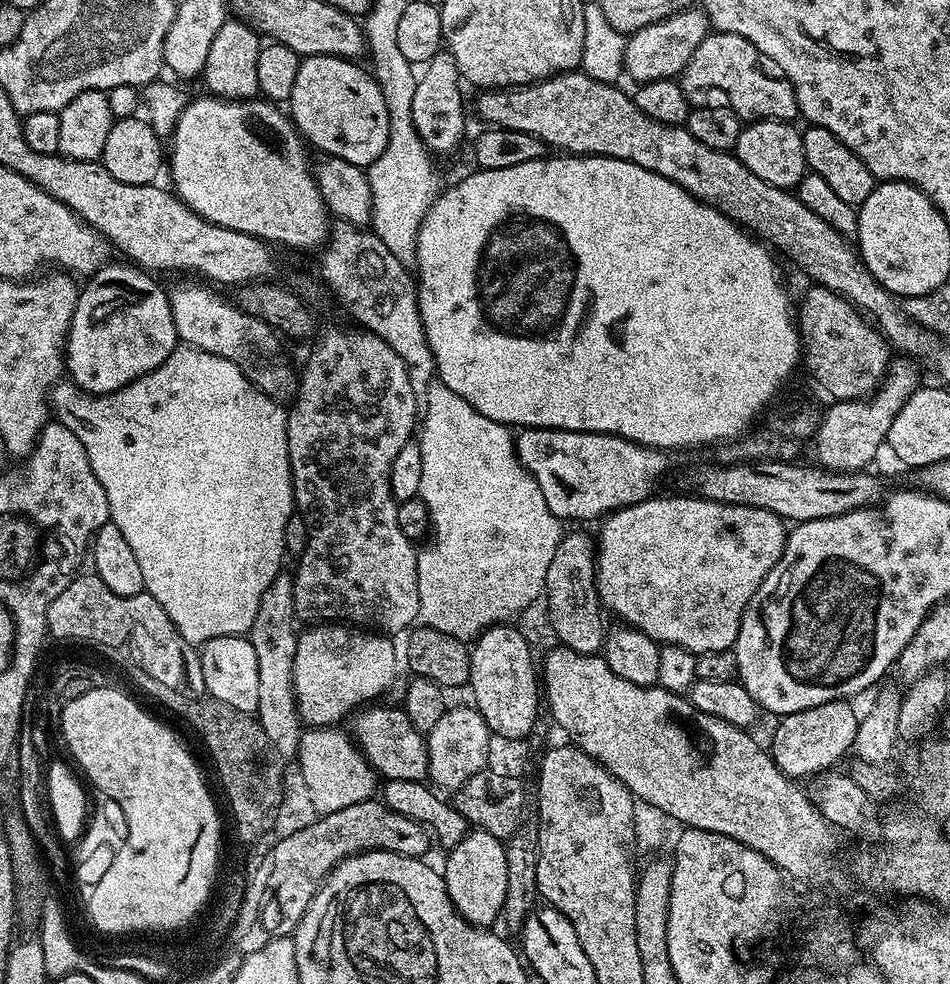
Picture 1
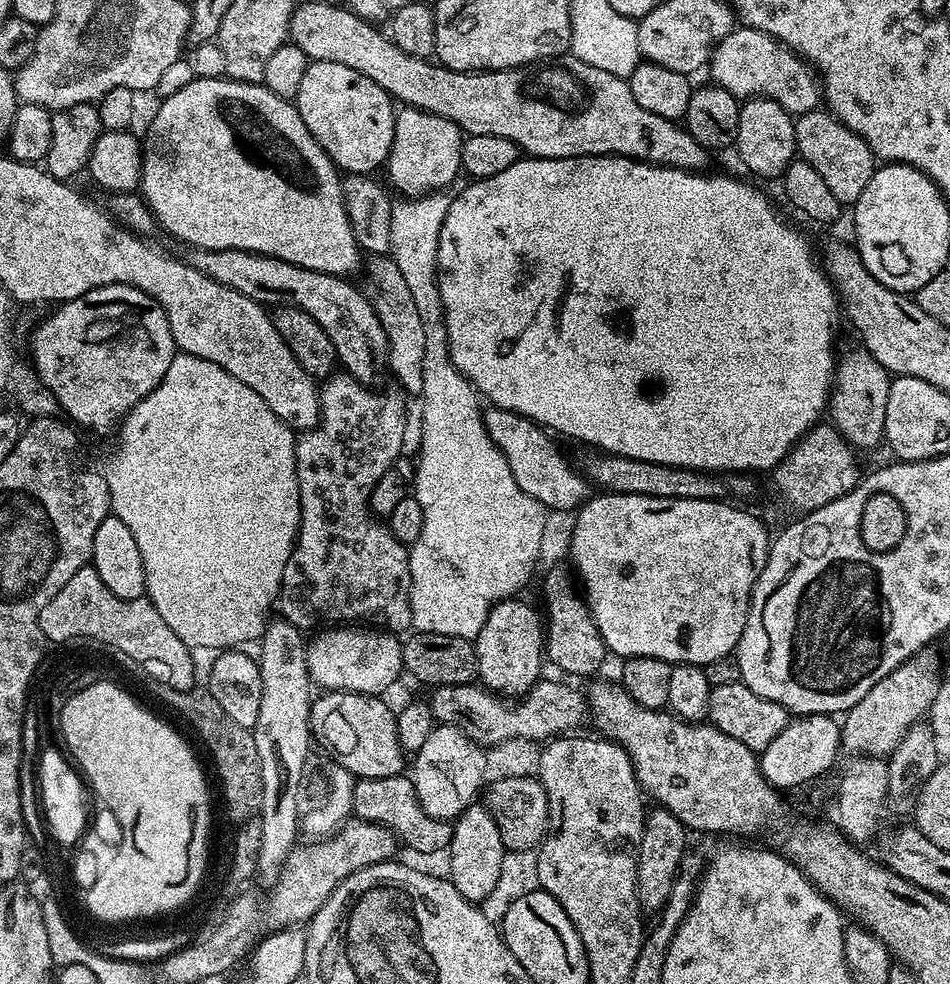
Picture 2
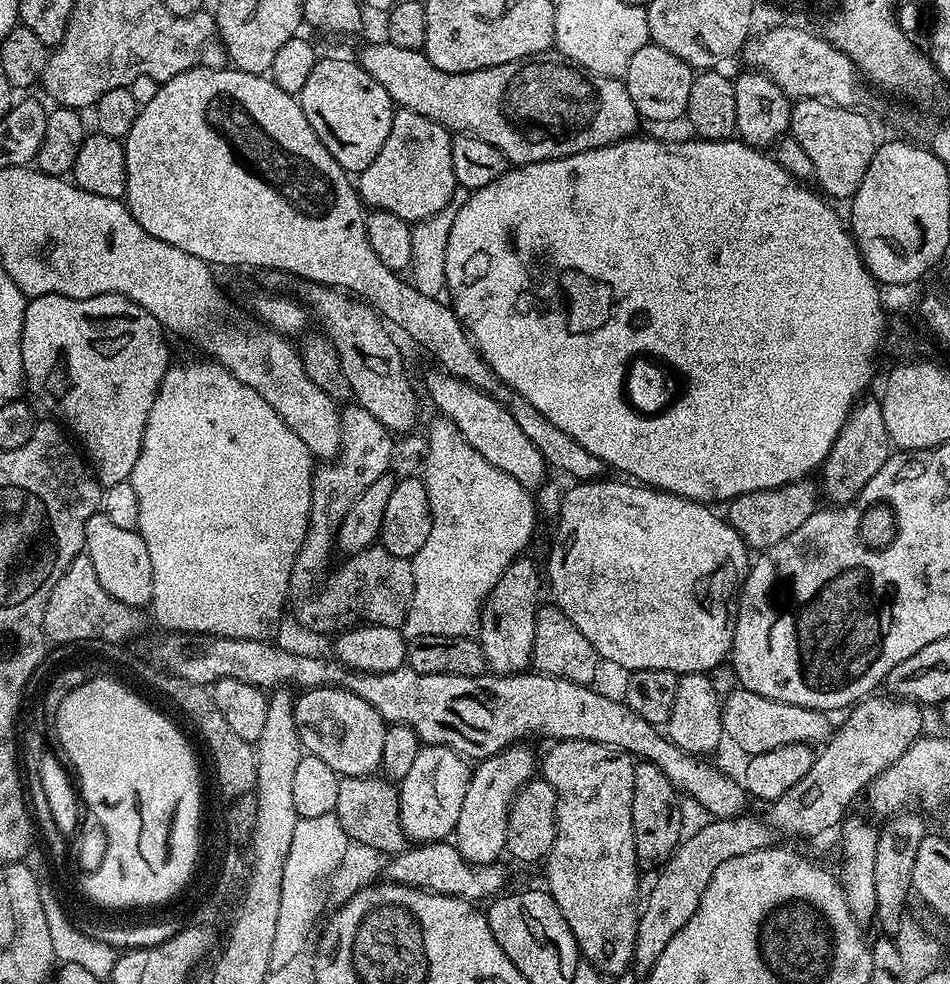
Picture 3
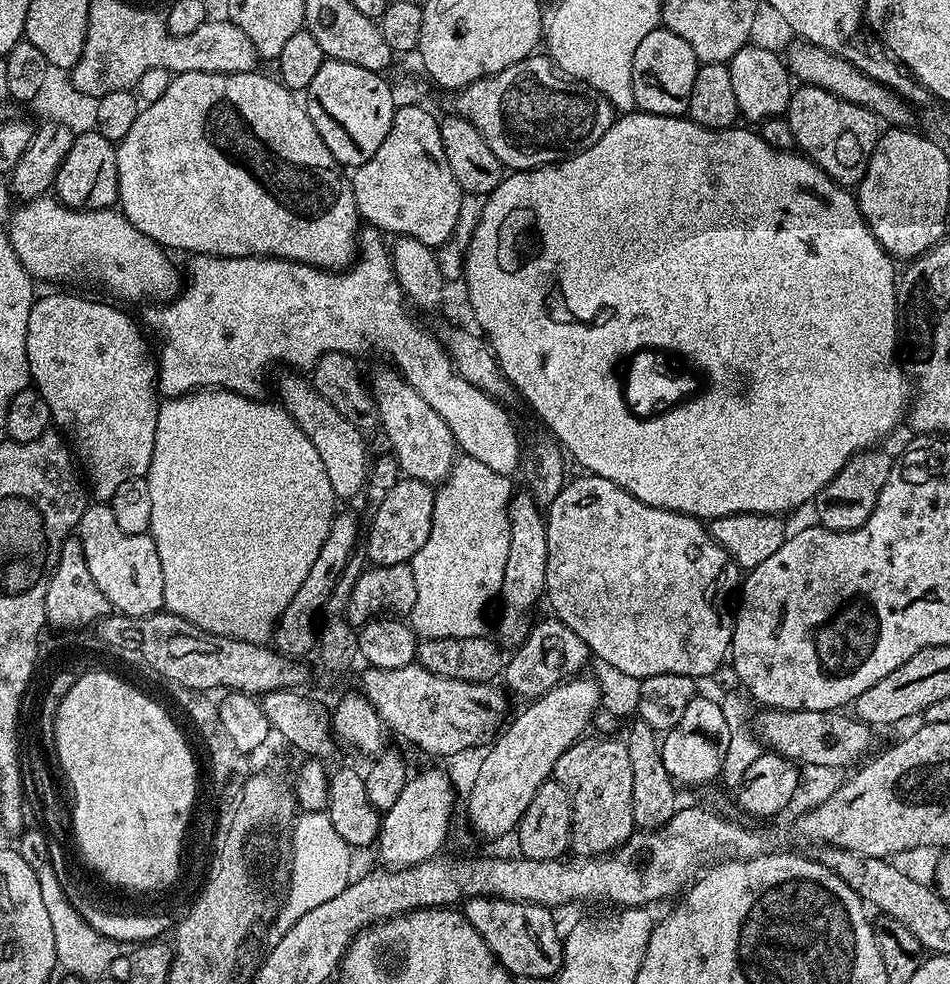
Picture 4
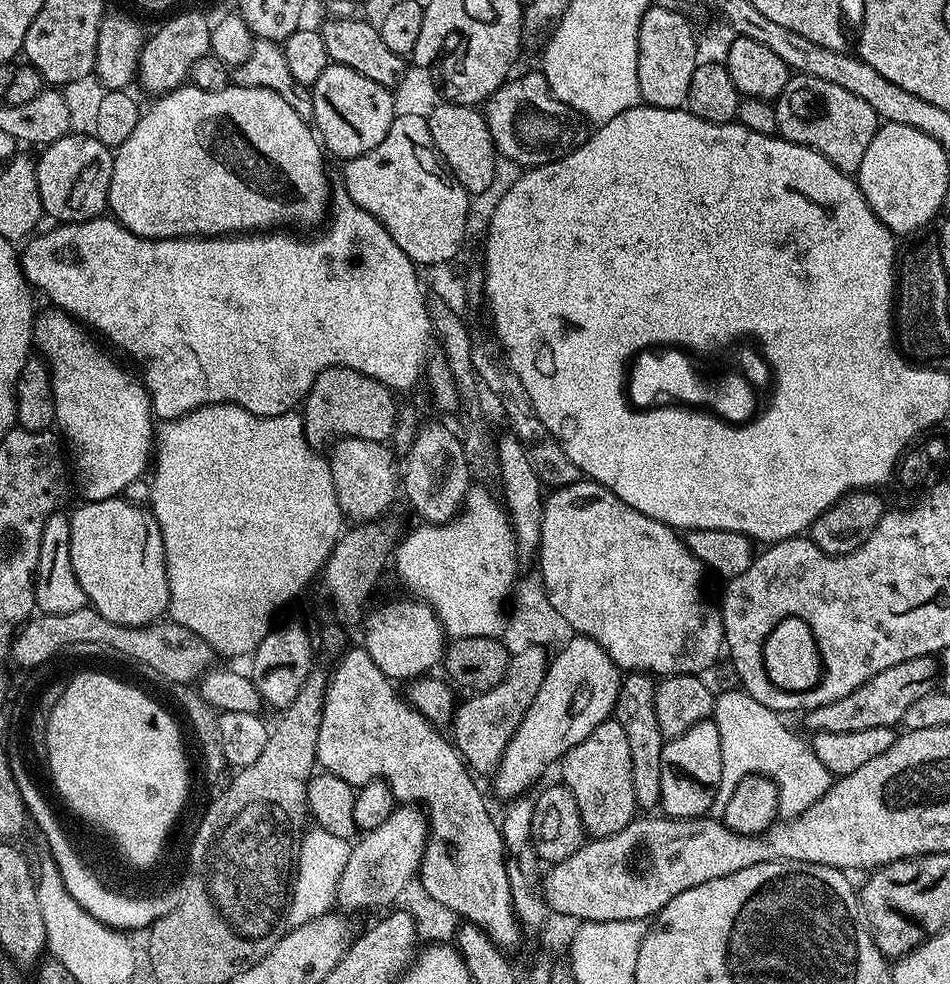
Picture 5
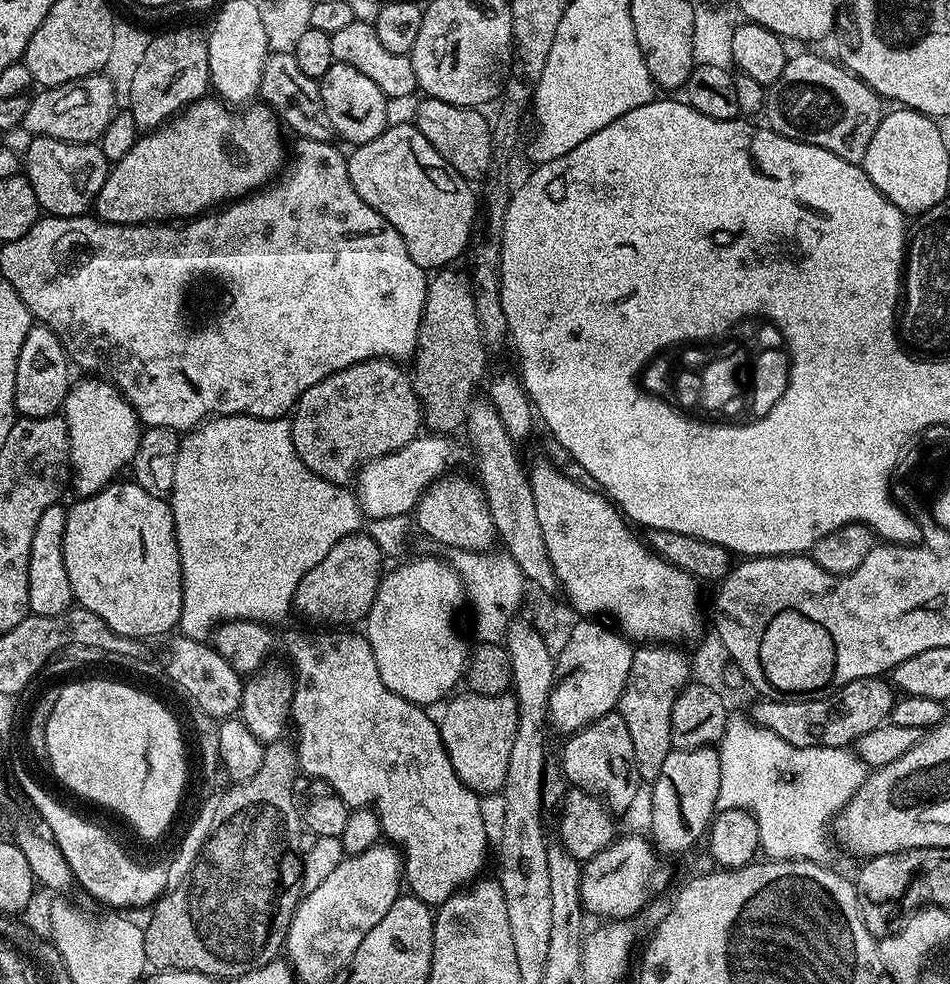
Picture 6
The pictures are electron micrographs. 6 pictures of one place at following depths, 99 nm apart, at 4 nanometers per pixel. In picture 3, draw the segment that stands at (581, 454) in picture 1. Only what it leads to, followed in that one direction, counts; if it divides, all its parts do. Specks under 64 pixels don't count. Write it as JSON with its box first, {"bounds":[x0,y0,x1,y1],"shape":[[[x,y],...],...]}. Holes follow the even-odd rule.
{"bounds":[424,370,546,490],"shape":[[[435,370],[424,376],[424,388],[432,399],[432,404],[437,408],[439,415],[446,420],[453,420],[466,442],[490,462],[490,466],[498,466],[510,478],[514,478],[523,488],[536,490],[536,487],[544,480],[546,465],[542,454],[538,454],[538,446],[526,438],[526,433],[514,422],[510,410],[506,410],[494,398],[490,398],[485,392],[479,392],[474,386],[462,382],[457,376],[451,376],[449,372]]]}

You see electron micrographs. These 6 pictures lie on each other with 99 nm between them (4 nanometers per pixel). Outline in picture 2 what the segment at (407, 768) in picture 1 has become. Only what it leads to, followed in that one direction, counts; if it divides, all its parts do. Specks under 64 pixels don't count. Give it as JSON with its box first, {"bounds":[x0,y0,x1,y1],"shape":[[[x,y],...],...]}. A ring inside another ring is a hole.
{"bounds":[308,691,406,778],"shape":[[[321,691],[313,699],[308,725],[312,728],[313,741],[321,744],[335,763],[344,768],[354,778],[390,778],[401,775],[406,768],[406,753],[404,747],[398,742],[398,726],[396,725],[396,712],[394,708],[379,695],[367,696],[361,692],[330,692]]]}

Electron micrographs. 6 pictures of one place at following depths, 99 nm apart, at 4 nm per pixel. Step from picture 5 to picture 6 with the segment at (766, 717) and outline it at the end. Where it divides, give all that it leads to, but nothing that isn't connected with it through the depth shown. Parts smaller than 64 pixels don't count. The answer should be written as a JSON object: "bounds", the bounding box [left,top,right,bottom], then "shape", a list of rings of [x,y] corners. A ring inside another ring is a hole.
{"bounds":[716,715,869,861],"shape":[[[729,715],[728,725],[720,739],[718,751],[720,753],[720,781],[718,782],[718,802],[716,803],[716,807],[719,810],[734,810],[737,808],[738,810],[746,810],[749,812],[754,818],[754,822],[758,824],[760,852],[770,860],[823,861],[825,859],[823,856],[828,852],[830,829],[833,827],[836,816],[852,801],[856,791],[864,785],[864,780],[868,777],[869,773],[869,769],[862,763],[855,751],[849,750],[848,748],[799,748],[798,746],[790,746],[790,742],[778,738],[778,734],[774,734],[774,730],[766,730],[762,726],[758,726],[747,715]]]}

